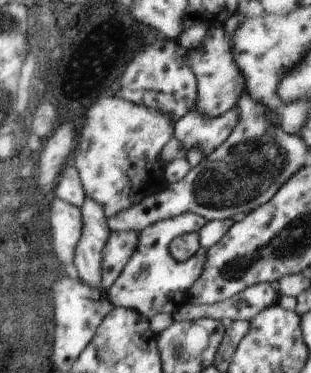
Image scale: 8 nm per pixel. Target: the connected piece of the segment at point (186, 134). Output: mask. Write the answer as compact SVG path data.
M237 108L227 110L217 118L205 118L197 110L189 110L183 118L179 118L173 126L173 138L181 144L185 156L189 150L199 150L209 156L219 144L223 144L237 124Z

